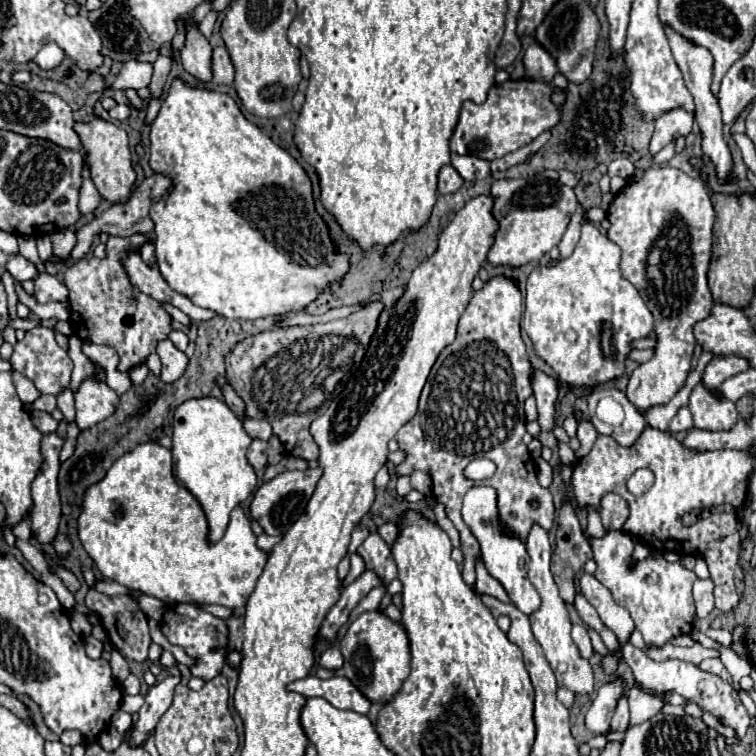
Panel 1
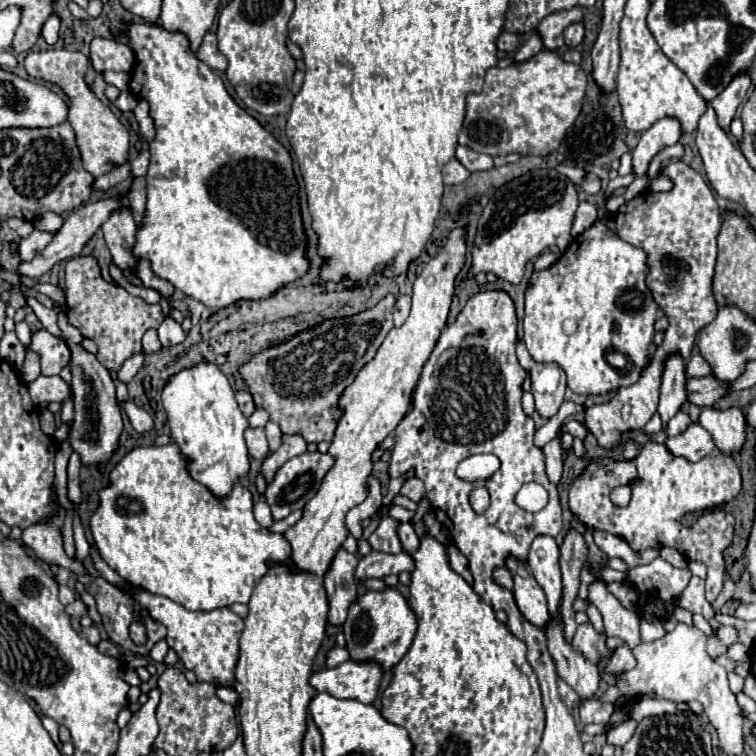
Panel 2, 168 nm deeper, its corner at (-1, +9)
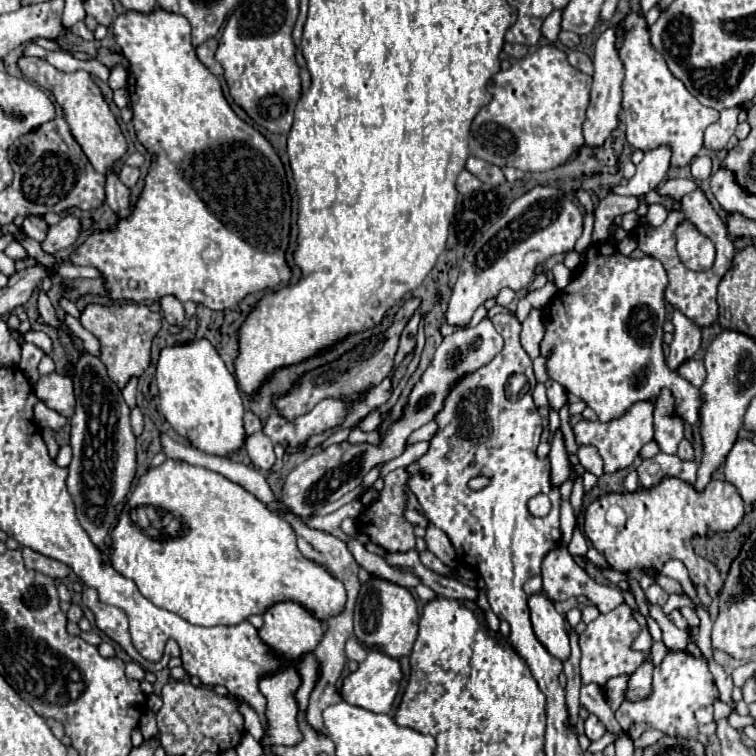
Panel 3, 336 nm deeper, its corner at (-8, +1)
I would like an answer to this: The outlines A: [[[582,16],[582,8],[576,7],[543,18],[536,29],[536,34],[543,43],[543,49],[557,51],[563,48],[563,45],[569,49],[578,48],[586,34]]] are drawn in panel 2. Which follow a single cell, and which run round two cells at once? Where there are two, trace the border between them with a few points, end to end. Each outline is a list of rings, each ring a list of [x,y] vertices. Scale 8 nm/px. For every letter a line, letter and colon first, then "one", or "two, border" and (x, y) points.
A: two, border (581, 21), (574, 21), (562, 32), (564, 44)

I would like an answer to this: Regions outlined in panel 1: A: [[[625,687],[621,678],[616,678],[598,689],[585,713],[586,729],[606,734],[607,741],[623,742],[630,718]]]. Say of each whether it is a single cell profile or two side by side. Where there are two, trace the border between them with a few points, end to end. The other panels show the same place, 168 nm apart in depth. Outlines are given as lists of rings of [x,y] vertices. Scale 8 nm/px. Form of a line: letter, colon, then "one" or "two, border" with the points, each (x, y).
A: two, border (625, 695), (617, 701), (606, 733)

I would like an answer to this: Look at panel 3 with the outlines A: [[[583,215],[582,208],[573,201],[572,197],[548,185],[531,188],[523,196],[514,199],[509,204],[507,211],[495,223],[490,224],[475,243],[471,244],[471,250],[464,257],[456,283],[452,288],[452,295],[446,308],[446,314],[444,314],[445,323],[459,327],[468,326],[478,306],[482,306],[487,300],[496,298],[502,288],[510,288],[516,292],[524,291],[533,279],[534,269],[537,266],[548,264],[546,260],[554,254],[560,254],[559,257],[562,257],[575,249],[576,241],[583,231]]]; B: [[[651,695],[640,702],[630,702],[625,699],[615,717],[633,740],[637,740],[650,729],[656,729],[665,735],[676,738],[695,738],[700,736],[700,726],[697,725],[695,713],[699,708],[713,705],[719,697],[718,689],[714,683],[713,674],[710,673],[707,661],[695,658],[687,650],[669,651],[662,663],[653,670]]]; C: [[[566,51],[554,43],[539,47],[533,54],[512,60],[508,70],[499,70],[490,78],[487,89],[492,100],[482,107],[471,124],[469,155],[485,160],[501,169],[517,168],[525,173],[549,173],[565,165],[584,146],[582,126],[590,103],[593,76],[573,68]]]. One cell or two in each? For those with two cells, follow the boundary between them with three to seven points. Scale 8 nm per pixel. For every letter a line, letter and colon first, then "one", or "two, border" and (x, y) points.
A: one
B: one
C: one

